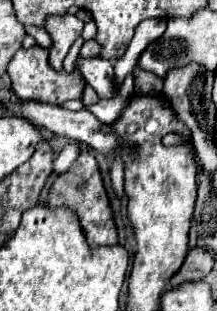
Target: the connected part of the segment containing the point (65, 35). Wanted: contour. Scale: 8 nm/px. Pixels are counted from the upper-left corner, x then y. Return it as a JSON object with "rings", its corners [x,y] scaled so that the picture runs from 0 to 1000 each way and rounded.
{"rings":[[[230,51],[212,64],[212,103],[240,122],[240,141],[221,154],[221,206],[230,219],[249,219],[258,232],[286,225],[286,199],[295,180],[313,174],[323,148],[341,141],[341,129],[378,109],[387,71],[350,51]]]}

